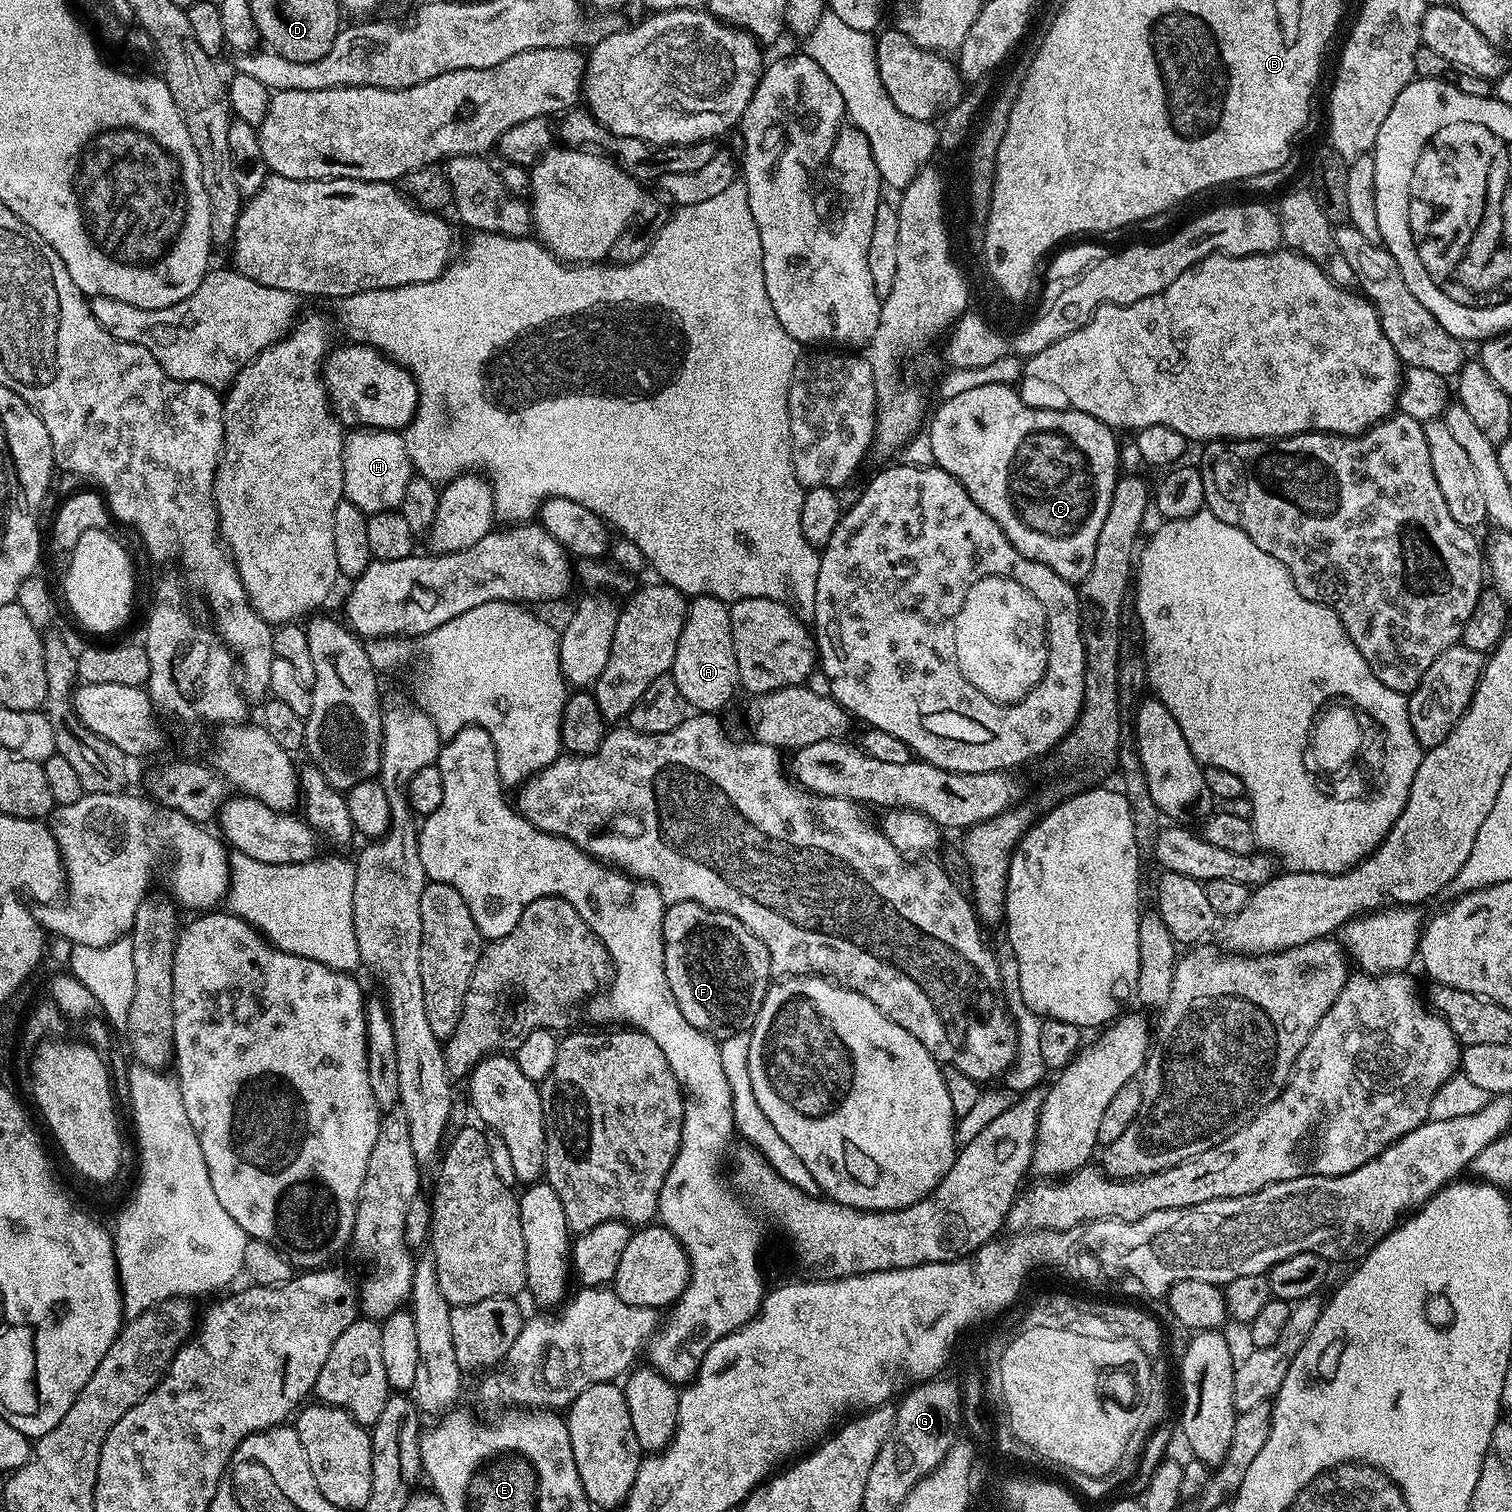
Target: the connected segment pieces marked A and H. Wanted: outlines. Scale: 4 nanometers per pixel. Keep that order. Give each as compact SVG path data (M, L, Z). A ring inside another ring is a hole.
M697 596L688 605L688 618L682 628L682 638L678 638L678 650L674 654L670 673L678 690L682 690L682 698L686 698L689 709L700 714L716 714L732 700L736 688L741 687L738 674L738 658L734 654L734 638L730 630L730 608L727 603L713 596Z
M353 427L344 438L344 495L365 514L390 512L401 507L406 488L414 477L412 460L408 457L406 442L399 431L390 428Z

